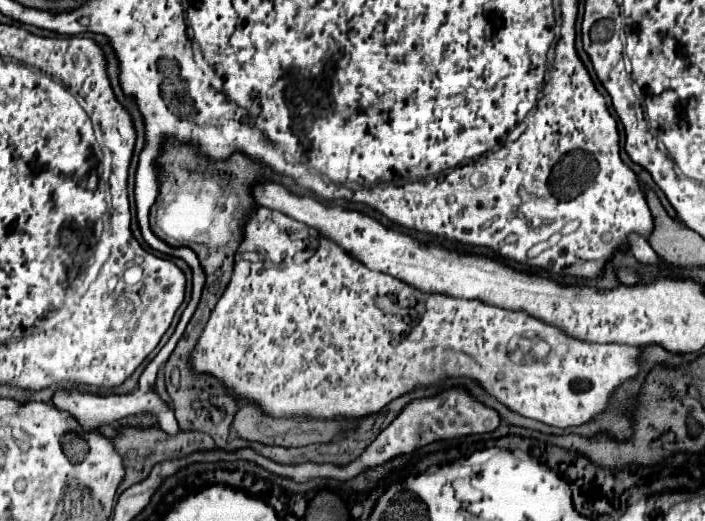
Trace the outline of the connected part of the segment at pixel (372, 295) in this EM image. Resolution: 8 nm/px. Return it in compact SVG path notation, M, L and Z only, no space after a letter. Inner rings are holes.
M261 206L249 218L249 222L247 222L247 226L243 230L245 230L245 238L243 238L243 242L241 242L241 246L239 246L239 250L235 254L235 270L233 270L231 282L229 282L225 294L221 296L221 300L217 302L217 306L215 306L215 310L213 310L209 322L207 322L207 328L203 330L195 350L191 354L191 364L193 364L193 368L197 372L209 372L213 376L219 376L235 392L235 396L245 396L245 398L261 404L267 414L273 414L273 416L319 416L319 418L351 416L351 418L357 418L357 416L365 416L365 414L381 410L389 400L393 400L395 396L401 396L403 392L409 392L409 390L413 390L417 386L435 384L441 378L445 378L445 376L469 376L469 378L479 380L485 390L489 390L495 398L499 398L511 410L515 410L515 412L519 412L519 414L523 414L527 418L551 424L551 426L567 428L567 426L585 424L593 416L603 412L603 408L609 402L611 392L621 382L625 382L629 378L635 378L639 374L639 368L637 368L639 348L637 346L585 344L581 340L567 338L561 330L557 330L553 326L547 326L547 324L539 322L537 318L527 316L525 312L511 312L511 310L503 310L503 308L497 308L497 306L487 306L487 304L483 304L479 300L451 298L447 294L423 294L423 292L417 292L417 290L413 290L411 286L403 284L401 280L397 280L393 276L369 270L361 262L353 260L335 242L319 238L319 236L317 236L315 254L309 260L305 260L303 264L293 264L293 254L297 250L295 240L293 240L293 232L299 232L299 230L307 230L309 232L311 228L307 228L307 226L297 228L297 222L293 222L291 218L287 218L281 212L275 212L275 210L269 210L269 208ZM527 330L533 330L541 340L545 340L551 346L551 352L543 360L537 360L535 364L513 364L509 360L509 354L507 354L507 344L509 344L509 340L513 336L523 334Z

